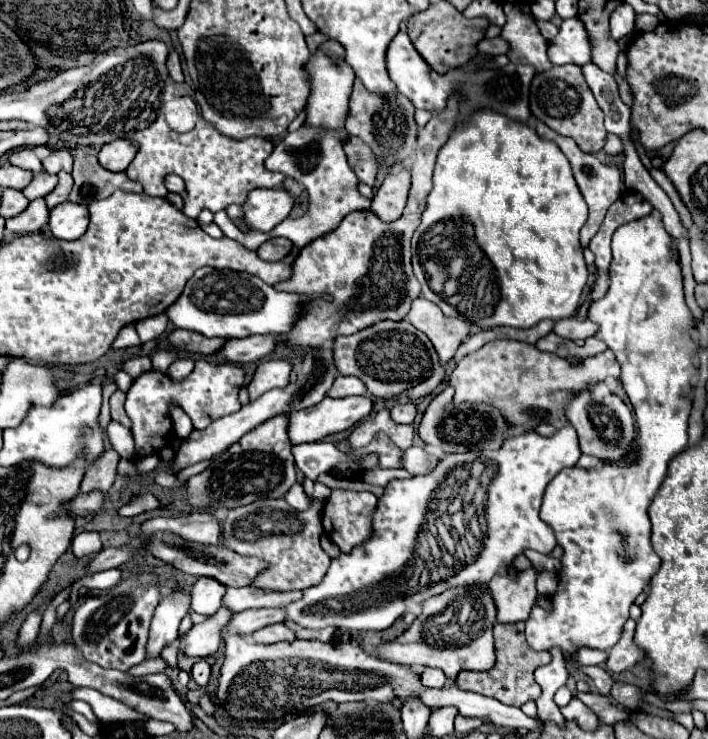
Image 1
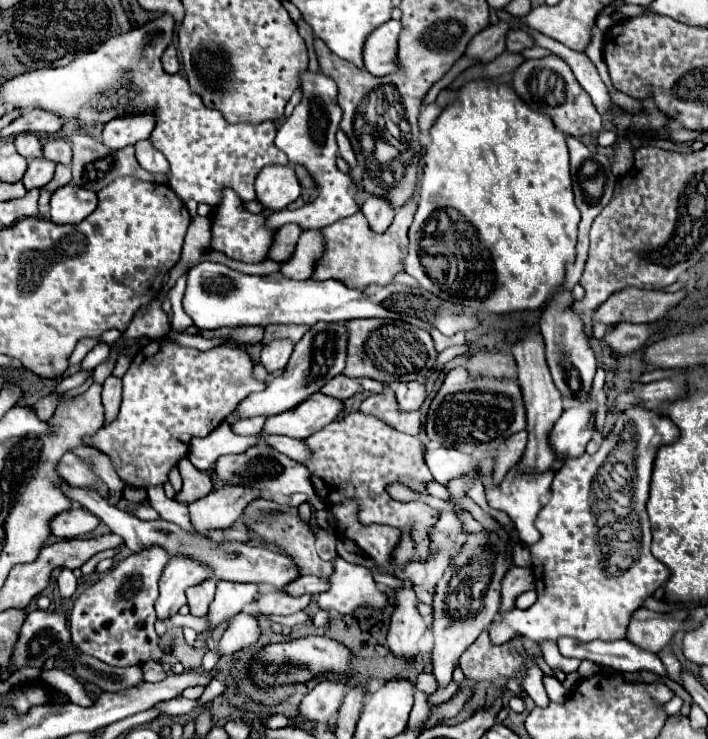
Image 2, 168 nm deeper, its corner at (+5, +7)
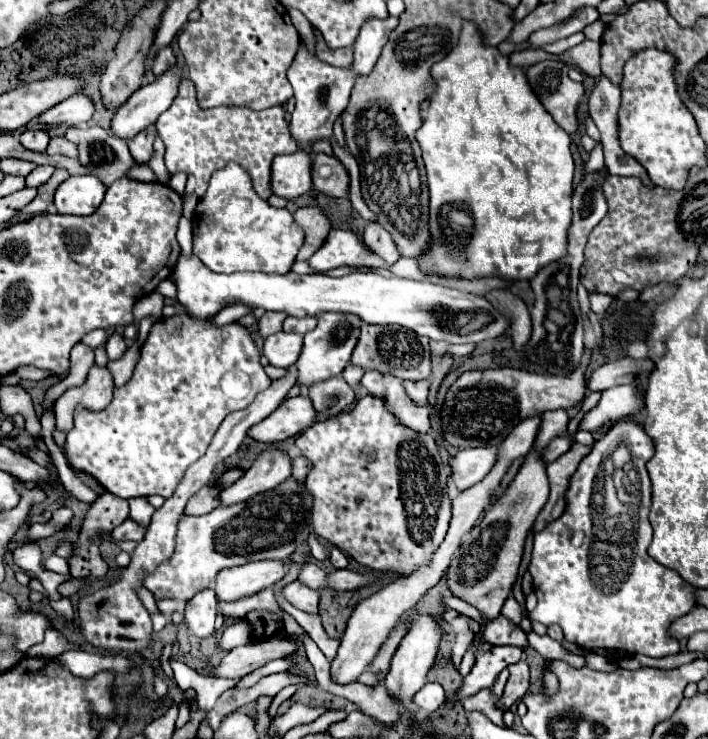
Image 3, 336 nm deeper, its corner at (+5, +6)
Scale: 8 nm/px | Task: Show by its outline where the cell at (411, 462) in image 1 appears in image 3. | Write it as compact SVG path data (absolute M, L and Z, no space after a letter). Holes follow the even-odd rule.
M487 447L459 449L449 459L449 467L451 467L449 481L451 481L451 485L457 491L465 491L465 489L473 487L491 471L495 457L497 457L497 449L487 449Z

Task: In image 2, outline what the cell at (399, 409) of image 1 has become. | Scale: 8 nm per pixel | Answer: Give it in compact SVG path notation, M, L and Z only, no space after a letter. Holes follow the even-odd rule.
M401 382L395 386L397 402L399 408L409 412L409 410L419 410L423 400L425 400L425 384L423 382Z

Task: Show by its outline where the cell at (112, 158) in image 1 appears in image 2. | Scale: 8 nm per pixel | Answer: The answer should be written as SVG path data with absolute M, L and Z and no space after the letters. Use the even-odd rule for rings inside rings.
M143 112L143 116L121 116L119 120L111 120L103 130L103 144L107 148L125 148L137 144L139 140L147 140L155 128L155 116L151 112Z

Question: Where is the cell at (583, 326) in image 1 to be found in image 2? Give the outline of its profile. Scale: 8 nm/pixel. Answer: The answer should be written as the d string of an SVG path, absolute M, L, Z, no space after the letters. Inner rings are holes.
M625 288L621 292L611 294L607 302L599 306L599 310L593 316L593 322L603 322L603 324L655 322L663 318L671 308L675 308L683 296L685 296L683 290L675 294L667 294L659 290L647 292L637 288Z

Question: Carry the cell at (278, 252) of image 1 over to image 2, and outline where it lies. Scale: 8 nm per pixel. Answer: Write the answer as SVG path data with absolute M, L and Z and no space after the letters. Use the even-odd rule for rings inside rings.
M285 224L283 228L279 228L275 242L271 246L269 258L275 262L289 260L291 252L295 252L295 244L297 244L301 234L303 234L303 228L299 228L299 224Z

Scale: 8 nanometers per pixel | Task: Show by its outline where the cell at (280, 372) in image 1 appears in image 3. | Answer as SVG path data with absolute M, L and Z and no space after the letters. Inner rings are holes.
M275 333L265 339L263 355L269 359L273 367L289 369L299 357L299 349L303 347L303 337L297 333Z

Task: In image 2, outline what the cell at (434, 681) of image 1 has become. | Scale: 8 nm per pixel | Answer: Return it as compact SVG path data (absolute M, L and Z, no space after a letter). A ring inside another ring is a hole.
M419 674L415 686L417 686L417 690L421 690L425 694L433 694L437 690L437 680L433 674Z

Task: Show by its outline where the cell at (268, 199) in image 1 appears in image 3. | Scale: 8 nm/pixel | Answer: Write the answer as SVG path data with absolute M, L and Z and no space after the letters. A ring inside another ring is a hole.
M295 151L275 157L271 165L271 191L283 199L297 199L311 189L311 155Z

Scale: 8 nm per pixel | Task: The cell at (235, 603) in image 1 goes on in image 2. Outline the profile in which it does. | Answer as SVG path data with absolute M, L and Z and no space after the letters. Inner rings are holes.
M301 576L295 582L291 582L285 588L285 592L289 592L291 596L301 596L301 594L315 596L315 594L327 590L327 580L329 578L323 578L323 576Z

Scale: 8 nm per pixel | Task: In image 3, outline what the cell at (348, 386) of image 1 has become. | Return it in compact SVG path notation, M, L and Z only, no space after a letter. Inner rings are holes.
M343 377L327 379L319 385L311 385L309 397L321 417L339 415L345 407L355 401L355 391L347 385Z

